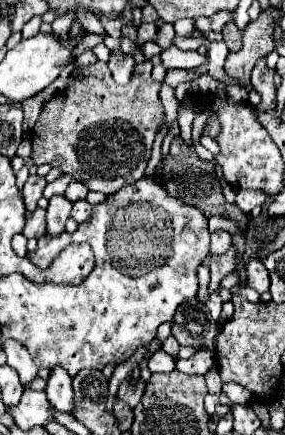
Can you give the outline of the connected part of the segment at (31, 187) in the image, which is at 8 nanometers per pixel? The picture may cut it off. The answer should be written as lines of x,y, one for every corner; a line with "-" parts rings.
32,174
24,188
22,188
22,194
24,194
24,202
26,202
26,208
32,212
36,208
36,202
42,198
42,192
46,188
46,178
44,176
38,176
38,174

